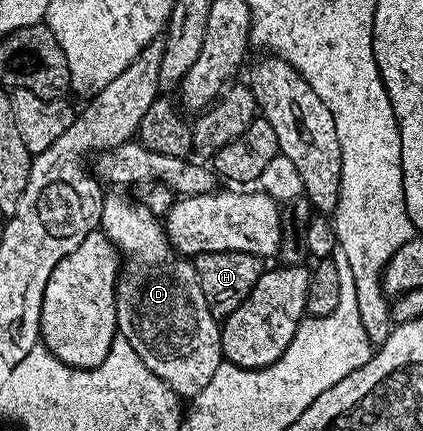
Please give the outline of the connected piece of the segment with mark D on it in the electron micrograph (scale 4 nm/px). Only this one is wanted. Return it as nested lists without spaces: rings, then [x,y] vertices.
[[[112,191],[104,198],[104,206],[102,207],[102,215],[100,216],[99,228],[108,237],[109,241],[119,250],[122,258],[122,268],[116,281],[116,301],[117,301],[117,330],[119,336],[123,340],[130,343],[130,347],[134,347],[134,351],[138,351],[138,359],[142,359],[142,363],[146,363],[146,367],[154,375],[158,375],[158,379],[162,379],[176,392],[177,397],[181,399],[191,399],[196,397],[202,391],[202,387],[206,387],[206,383],[210,383],[210,379],[214,375],[214,371],[218,371],[221,365],[222,356],[220,349],[220,329],[221,322],[212,312],[208,310],[206,303],[206,295],[202,295],[202,287],[200,280],[196,274],[196,266],[189,258],[181,256],[173,249],[172,244],[168,242],[168,233],[164,230],[164,222],[155,213],[151,213],[145,205],[140,204],[139,200],[133,199],[131,196],[123,197],[123,192]]]

